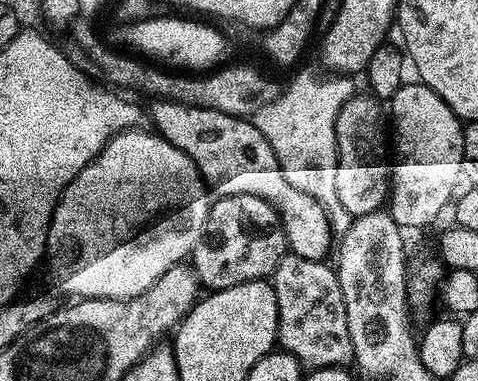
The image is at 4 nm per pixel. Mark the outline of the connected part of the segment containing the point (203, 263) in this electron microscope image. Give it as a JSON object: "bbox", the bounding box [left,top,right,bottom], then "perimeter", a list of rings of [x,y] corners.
{"bbox":[190,194,288,292],"perimeter":[[[234,194],[212,200],[208,225],[190,263],[205,289],[221,292],[242,282],[268,280],[288,251],[288,236],[276,207],[254,194]]]}

